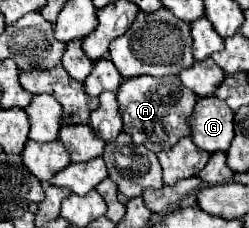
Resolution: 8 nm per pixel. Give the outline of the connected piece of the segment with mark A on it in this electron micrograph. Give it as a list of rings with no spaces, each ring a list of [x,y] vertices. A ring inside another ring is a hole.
[[[136,76],[122,82],[118,90],[120,114],[124,120],[124,132],[130,134],[136,146],[146,146],[150,152],[162,152],[172,148],[180,138],[190,136],[190,116],[194,112],[198,96],[188,90],[178,76]]]

